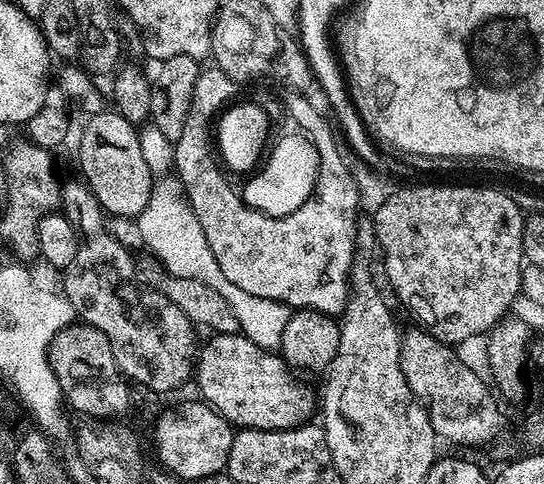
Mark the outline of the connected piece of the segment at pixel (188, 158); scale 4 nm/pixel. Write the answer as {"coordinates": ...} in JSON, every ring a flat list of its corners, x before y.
{"coordinates":[[217,67,205,68,198,83,194,83,190,115,186,115,186,128,182,130,182,139,174,142,174,173,180,178,194,215,198,215,198,223,202,223,206,243,210,243,210,251,214,259,218,259,222,275,226,275,226,279,234,283,234,287,250,295,258,295,262,299,274,299,292,311,313,309,329,315,343,314,348,303,350,274,358,253,356,212,360,209,360,189,348,170,345,154,341,152,337,155,336,161,320,159,320,172,312,194,292,214,274,217,250,208,241,194,237,190,234,192,224,177,225,170,218,164,213,150,208,150,208,128,213,128,214,118,234,99,232,97,236,90,238,85,226,73]]}

